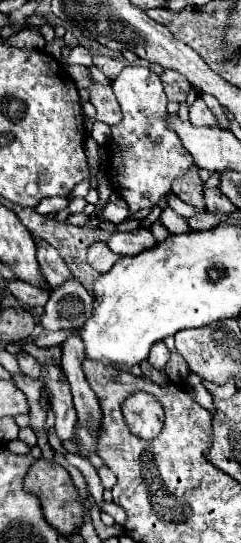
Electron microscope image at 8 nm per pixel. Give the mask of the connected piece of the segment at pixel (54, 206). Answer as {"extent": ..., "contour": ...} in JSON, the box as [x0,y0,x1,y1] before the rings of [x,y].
{"extent":[35,198,69,214],"contour":[[[49,198],[49,200],[41,200],[41,204],[35,208],[39,214],[53,214],[63,210],[69,204],[67,198]]]}

